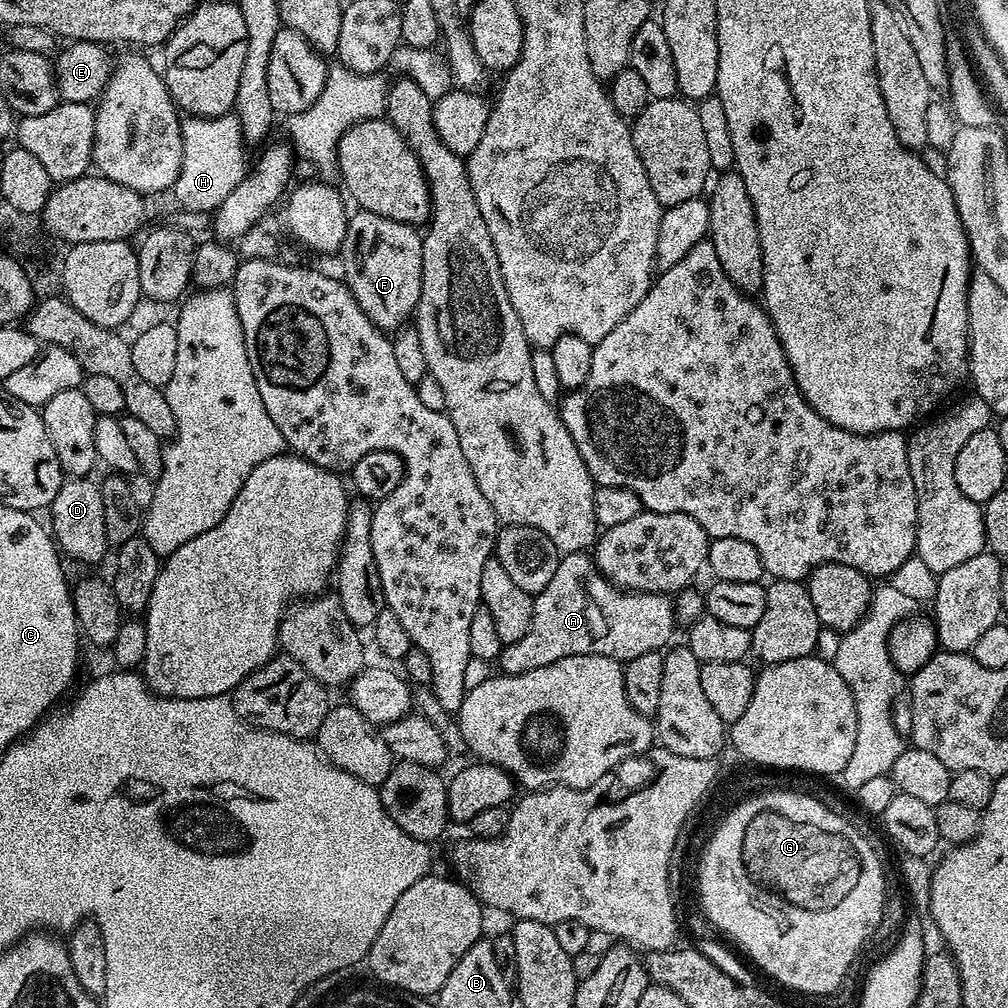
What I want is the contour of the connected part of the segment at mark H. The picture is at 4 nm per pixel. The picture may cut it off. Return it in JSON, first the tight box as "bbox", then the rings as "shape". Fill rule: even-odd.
{"bbox":[172,113,248,214],"shape":[[[228,113],[224,116],[215,116],[213,119],[204,117],[185,117],[181,121],[182,130],[182,169],[179,171],[179,178],[175,180],[172,194],[181,203],[180,206],[189,212],[202,212],[205,214],[214,212],[217,206],[226,200],[230,191],[234,190],[238,183],[245,176],[248,169],[248,161],[244,154],[246,141],[241,134],[241,124],[238,122],[235,113]]]}

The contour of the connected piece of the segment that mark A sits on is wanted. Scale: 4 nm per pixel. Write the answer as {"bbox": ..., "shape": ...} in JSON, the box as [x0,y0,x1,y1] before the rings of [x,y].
{"bbox":[498,552,678,676],"shape":[[[569,552],[561,555],[550,586],[535,593],[530,630],[518,642],[504,645],[498,667],[505,676],[526,674],[538,670],[538,666],[550,666],[558,658],[578,654],[598,654],[627,662],[638,658],[638,654],[661,651],[675,628],[678,621],[671,595],[623,591],[596,569],[596,561],[588,552]]]}

